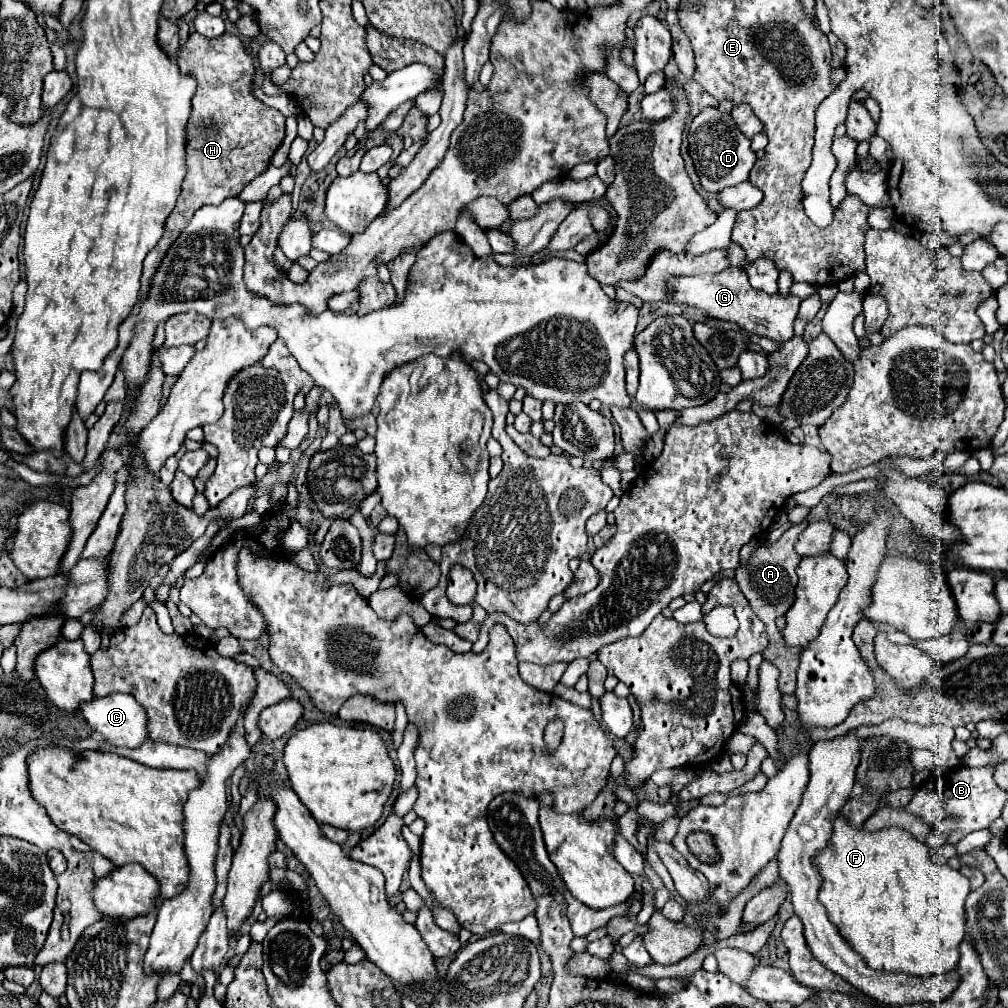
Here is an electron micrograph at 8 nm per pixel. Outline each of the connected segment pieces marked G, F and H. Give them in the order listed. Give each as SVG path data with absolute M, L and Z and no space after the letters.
M729 267L715 275L675 275L667 281L669 299L667 303L695 307L701 309L705 315L721 321L733 321L739 327L753 331L761 337L773 339L777 343L789 341L793 337L793 323L797 317L797 309L801 299L799 297L783 297L781 293L767 295L763 291L755 291L749 283L749 277L743 269Z
M837 815L833 819L829 845L815 855L813 865L823 877L819 901L825 905L829 919L837 925L843 939L863 955L869 967L901 971L907 975L939 975L955 969L955 963L959 961L959 943L965 935L969 879L949 865L935 865L927 843L919 843L901 827L865 831L863 827L853 827L847 817Z
M191 31L185 47L177 53L177 63L183 73L193 73L197 77L197 93L193 97L193 115L187 139L189 171L183 179L183 191L177 205L165 221L163 237L145 257L141 297L147 293L163 255L187 227L193 213L201 205L219 205L227 197L237 197L249 181L267 169L285 137L285 117L251 95L251 77L255 71L253 57L241 37L225 33L217 39L207 39L197 31Z

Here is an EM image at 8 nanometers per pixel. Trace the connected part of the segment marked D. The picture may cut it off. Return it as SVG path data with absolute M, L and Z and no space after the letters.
M705 107L689 125L689 155L695 163L695 171L701 179L701 187L711 193L719 193L725 187L739 185L749 179L757 157L739 127L735 127L731 113L721 113L717 107Z

